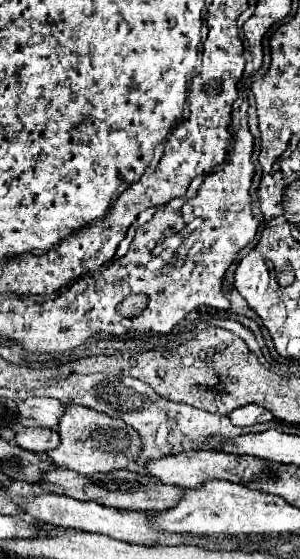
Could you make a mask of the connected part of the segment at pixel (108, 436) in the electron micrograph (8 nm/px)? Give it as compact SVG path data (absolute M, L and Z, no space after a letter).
M66 405L64 415L60 417L60 423L56 427L60 435L60 445L46 453L46 459L52 465L72 469L80 475L94 475L94 473L108 473L116 469L124 469L128 461L136 459L142 443L136 431L122 423L122 419L114 419L108 415L102 415L100 411L88 409L88 407L74 407Z

